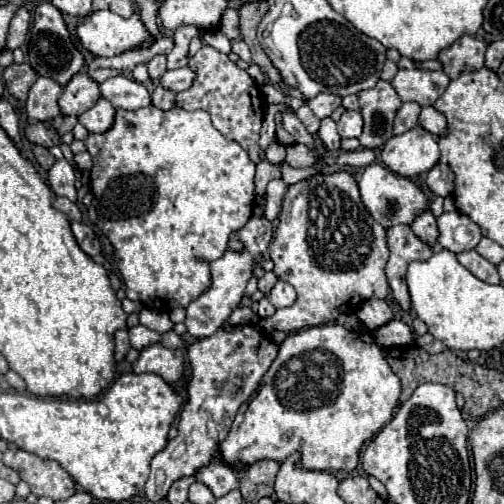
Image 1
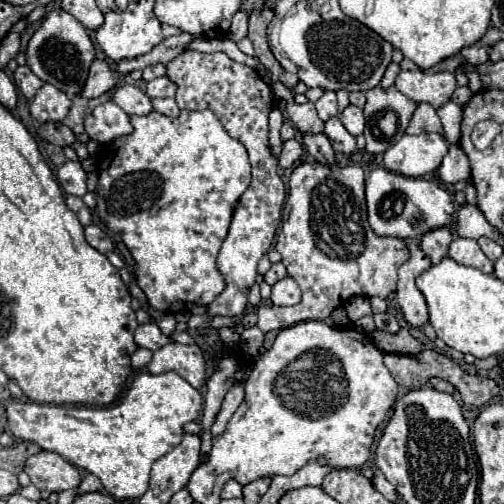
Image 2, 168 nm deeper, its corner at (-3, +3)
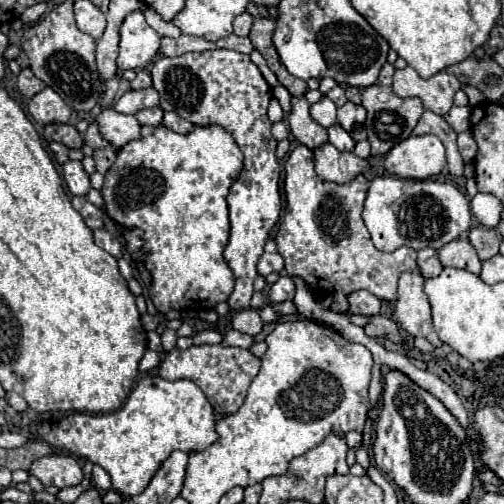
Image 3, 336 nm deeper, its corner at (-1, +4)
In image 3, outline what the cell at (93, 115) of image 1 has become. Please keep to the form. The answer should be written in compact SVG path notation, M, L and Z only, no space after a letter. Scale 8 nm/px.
M105 108L93 118L93 122L99 126L103 140L117 148L125 146L125 142L131 142L133 138L139 138L141 124L131 114L121 114L113 108Z

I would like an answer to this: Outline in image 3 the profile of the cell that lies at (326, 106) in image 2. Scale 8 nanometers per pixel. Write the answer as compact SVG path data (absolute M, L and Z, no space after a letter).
M323 96L319 102L311 104L311 118L321 124L321 126L331 126L335 120L335 112L337 112L337 106L333 100L329 100L327 96Z

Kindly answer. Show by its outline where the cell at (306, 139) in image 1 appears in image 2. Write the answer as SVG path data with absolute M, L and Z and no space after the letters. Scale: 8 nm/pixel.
M319 133L319 135L303 135L303 143L309 151L311 157L315 157L323 165L333 165L335 163L335 151L329 143L329 139Z

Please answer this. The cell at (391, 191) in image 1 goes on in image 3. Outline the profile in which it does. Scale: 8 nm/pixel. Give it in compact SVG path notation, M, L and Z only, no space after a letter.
M375 176L369 184L363 220L377 250L393 252L401 246L439 250L471 228L469 200L449 182Z

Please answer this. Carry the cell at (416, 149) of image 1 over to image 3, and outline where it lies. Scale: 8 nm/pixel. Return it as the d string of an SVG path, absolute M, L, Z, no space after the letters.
M409 136L385 154L385 170L399 178L427 180L445 166L445 146L437 136Z

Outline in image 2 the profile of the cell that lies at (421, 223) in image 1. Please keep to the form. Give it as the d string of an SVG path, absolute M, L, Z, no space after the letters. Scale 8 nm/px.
M441 227L441 229L435 229L427 235L423 235L421 239L421 249L425 251L425 255L431 259L431 263L441 263L445 257L447 257L447 249L449 249L449 243L451 243L451 233Z

